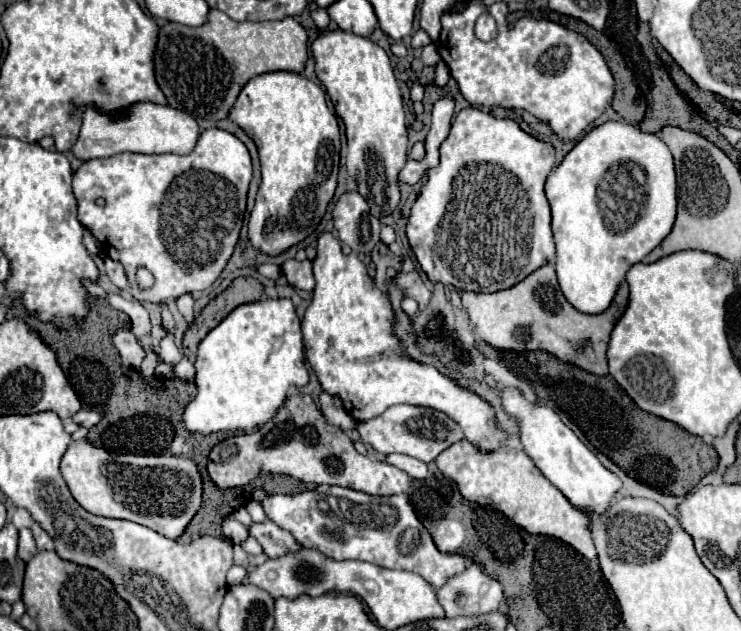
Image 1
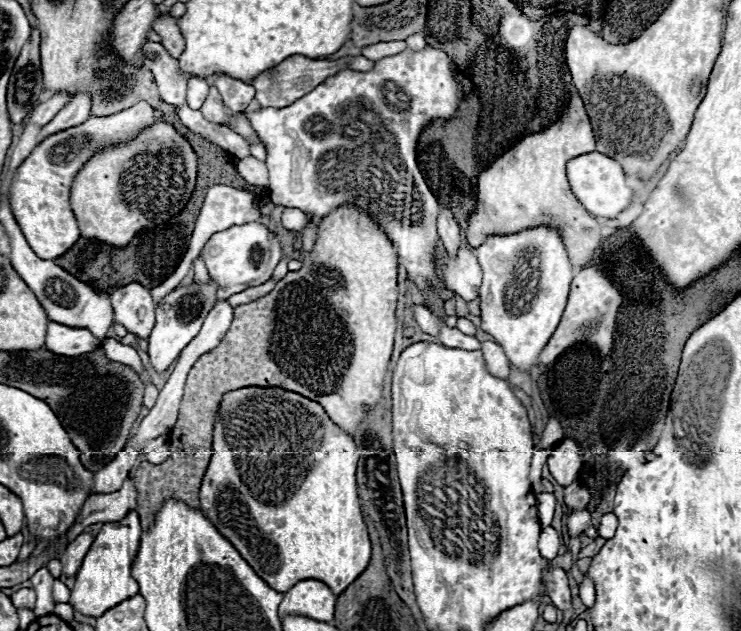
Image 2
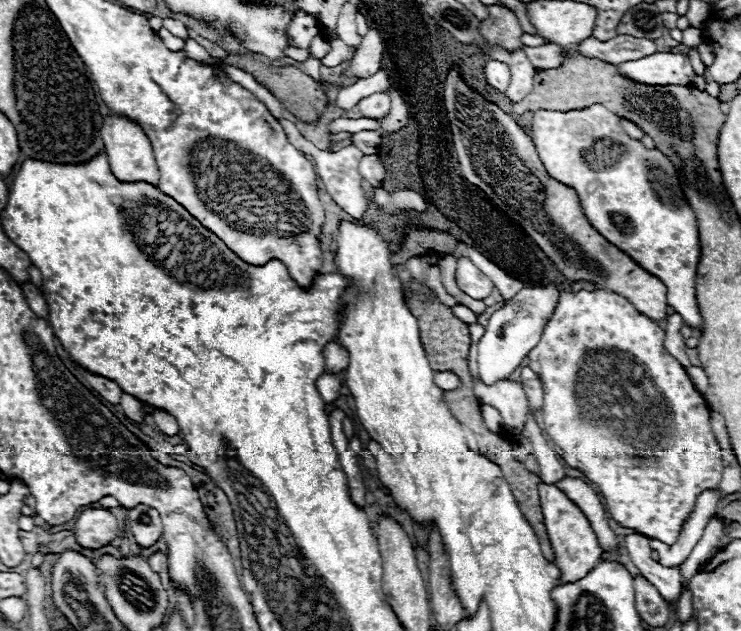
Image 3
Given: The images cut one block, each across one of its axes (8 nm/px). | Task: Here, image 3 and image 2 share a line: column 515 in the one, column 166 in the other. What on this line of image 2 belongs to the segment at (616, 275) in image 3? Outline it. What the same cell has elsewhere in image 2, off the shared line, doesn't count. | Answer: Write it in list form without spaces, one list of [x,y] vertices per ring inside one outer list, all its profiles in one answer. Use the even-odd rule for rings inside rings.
[[[154,120],[128,144],[106,146],[92,154],[72,182],[70,204],[82,236],[126,246],[136,232],[176,216],[190,200],[194,182],[194,148],[170,122]]]

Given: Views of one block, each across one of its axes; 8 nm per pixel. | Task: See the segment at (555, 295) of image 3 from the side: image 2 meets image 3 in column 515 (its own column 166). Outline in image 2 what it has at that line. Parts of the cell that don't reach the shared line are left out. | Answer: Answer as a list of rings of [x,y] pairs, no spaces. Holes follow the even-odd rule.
[[[208,282],[204,286],[190,284],[190,286],[180,286],[172,290],[166,298],[156,308],[156,324],[152,328],[150,340],[148,340],[148,356],[150,364],[158,374],[168,370],[168,366],[178,358],[178,354],[188,346],[188,342],[198,334],[208,310],[216,304],[216,284]]]

